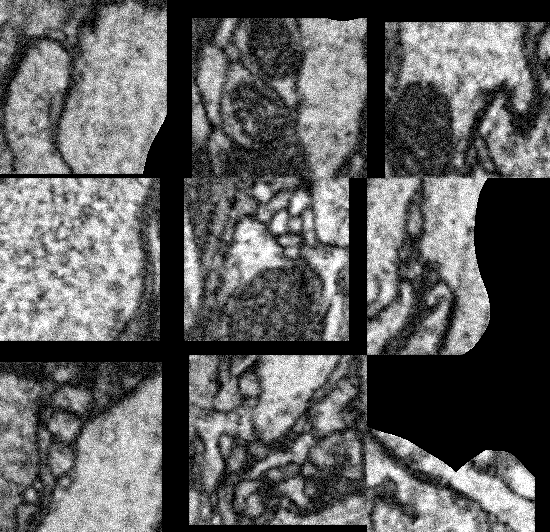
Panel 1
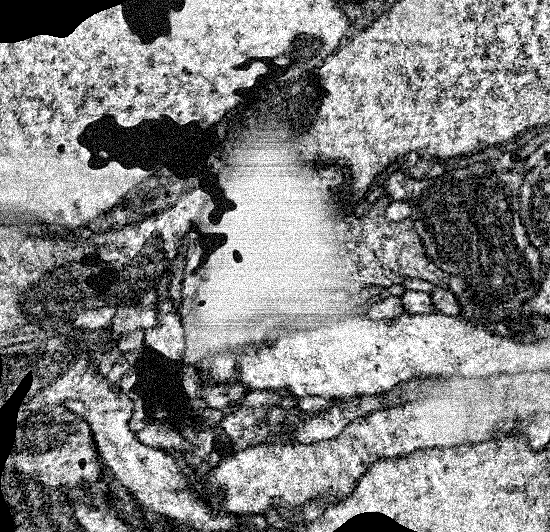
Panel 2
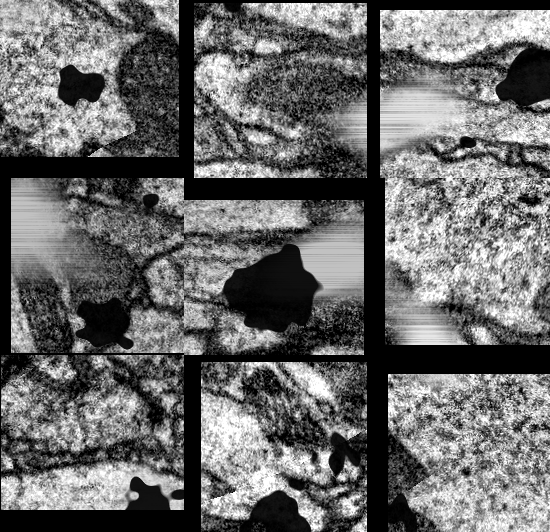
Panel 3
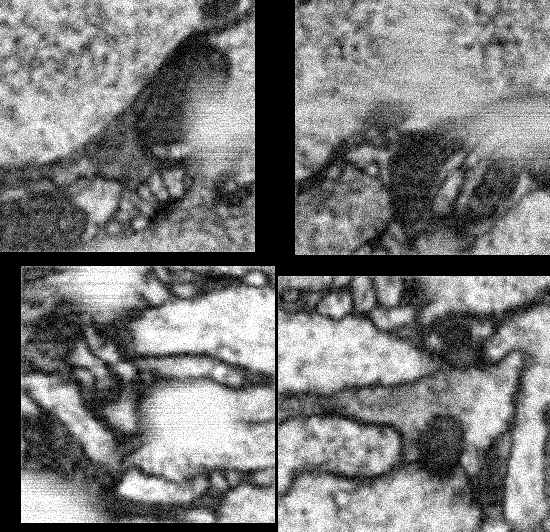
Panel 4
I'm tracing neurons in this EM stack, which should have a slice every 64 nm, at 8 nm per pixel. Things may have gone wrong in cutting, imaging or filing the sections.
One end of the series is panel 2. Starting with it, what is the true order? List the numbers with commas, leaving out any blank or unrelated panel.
2, 1, 4, 3

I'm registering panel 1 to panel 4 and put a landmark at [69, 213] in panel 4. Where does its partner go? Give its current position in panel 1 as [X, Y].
[262, 287]

